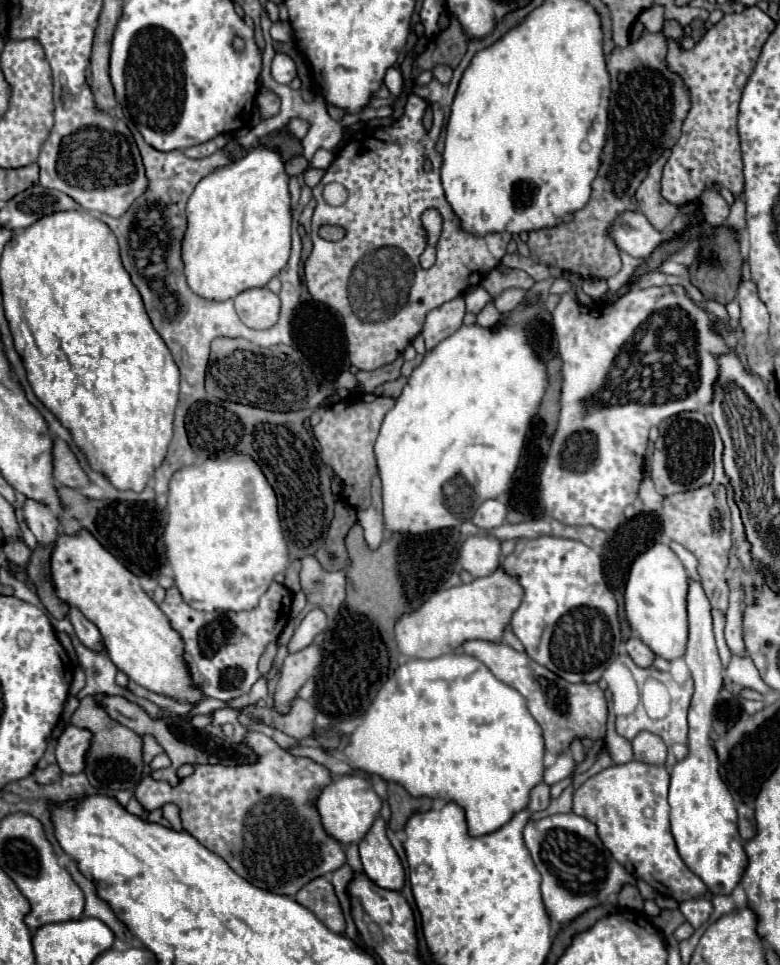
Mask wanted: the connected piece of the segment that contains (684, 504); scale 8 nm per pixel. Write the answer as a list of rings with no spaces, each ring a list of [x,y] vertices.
[[[711,483],[695,491],[685,491],[665,497],[661,511],[665,537],[681,543],[697,557],[701,585],[705,589],[711,607],[715,609],[727,609],[727,601],[729,601],[725,569],[729,563],[729,549],[731,549],[731,519],[725,499],[727,499],[725,487]]]

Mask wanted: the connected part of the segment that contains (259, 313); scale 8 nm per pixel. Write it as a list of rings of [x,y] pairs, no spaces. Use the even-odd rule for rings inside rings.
[[[267,287],[245,289],[235,297],[239,319],[251,329],[269,329],[279,319],[279,297]]]

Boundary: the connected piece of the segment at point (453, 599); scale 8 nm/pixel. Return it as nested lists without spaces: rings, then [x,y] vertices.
[[[499,567],[493,575],[475,579],[459,587],[433,593],[415,611],[403,613],[395,623],[395,637],[401,655],[415,659],[435,659],[443,653],[453,653],[469,639],[501,641],[505,625],[523,599],[523,589],[515,577],[509,577]]]

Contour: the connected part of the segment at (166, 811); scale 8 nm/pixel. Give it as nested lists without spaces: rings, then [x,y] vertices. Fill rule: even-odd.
[[[167,803],[167,805],[163,805],[163,815],[165,815],[165,819],[173,825],[175,831],[183,831],[181,817],[179,817],[179,807],[177,807],[175,803]]]

